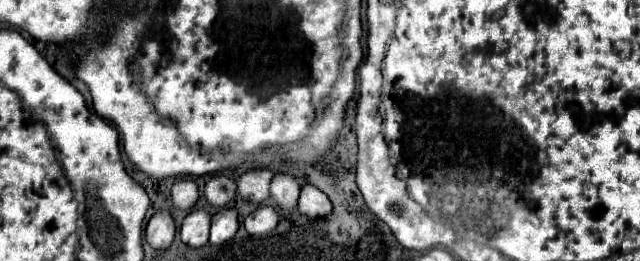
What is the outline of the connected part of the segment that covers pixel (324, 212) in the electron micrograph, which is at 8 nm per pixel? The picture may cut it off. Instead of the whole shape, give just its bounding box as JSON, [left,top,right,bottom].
[298,185,332,219]

